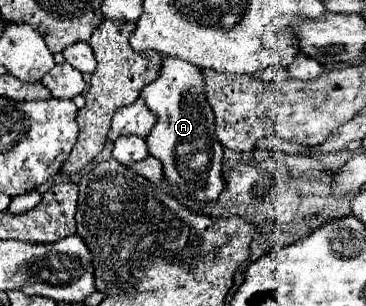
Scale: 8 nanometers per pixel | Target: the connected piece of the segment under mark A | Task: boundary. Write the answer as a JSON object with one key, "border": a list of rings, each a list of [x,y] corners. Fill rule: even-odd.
{"border":[[[167,55],[163,57],[161,75],[143,89],[141,97],[147,107],[159,115],[157,125],[145,141],[149,145],[149,153],[163,163],[163,175],[167,181],[177,185],[181,193],[191,199],[215,201],[225,187],[221,175],[223,145],[215,135],[213,109],[207,103],[201,69]]]}

